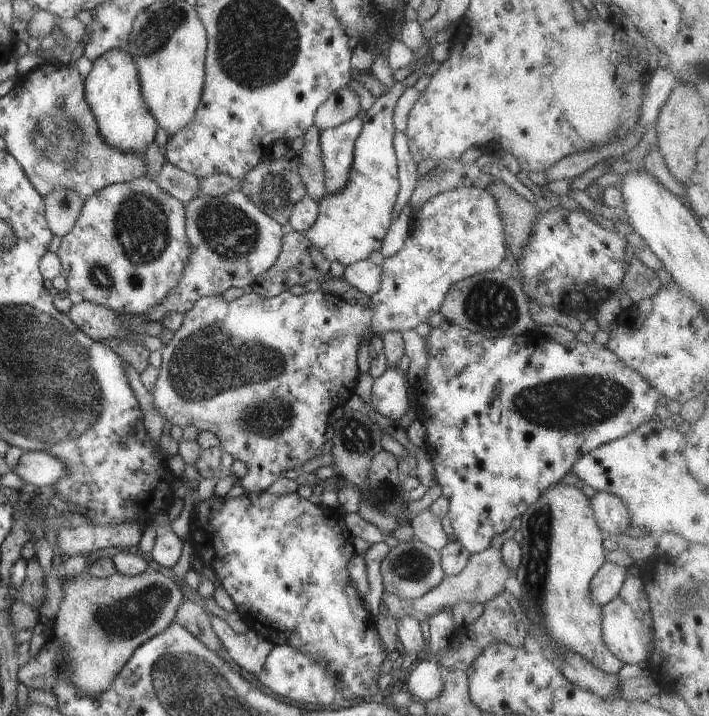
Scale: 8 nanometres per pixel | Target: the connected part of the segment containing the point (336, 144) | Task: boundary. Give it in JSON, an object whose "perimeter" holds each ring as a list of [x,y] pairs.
{"perimeter":[[[355,117],[341,126],[320,132],[326,196],[342,194],[344,186],[350,184],[354,148],[362,130],[363,119]]]}

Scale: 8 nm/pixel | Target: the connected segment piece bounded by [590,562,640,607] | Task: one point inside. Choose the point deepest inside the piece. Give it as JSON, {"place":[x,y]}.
{"place":[609,580]}

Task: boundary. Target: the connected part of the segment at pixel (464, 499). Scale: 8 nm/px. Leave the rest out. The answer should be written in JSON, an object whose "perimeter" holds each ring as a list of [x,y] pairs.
{"perimeter":[[[444,320],[440,326],[432,328],[432,332],[424,337],[424,342],[424,348],[428,354],[425,376],[412,388],[416,399],[417,421],[424,426],[427,432],[425,450],[431,456],[436,485],[440,486],[443,497],[450,500],[447,517],[452,523],[453,534],[456,536],[457,542],[460,542],[470,552],[470,555],[487,550],[492,542],[491,539],[499,534],[503,535],[509,530],[512,521],[522,517],[548,487],[560,483],[571,472],[572,466],[578,458],[589,454],[598,446],[613,442],[637,430],[643,423],[651,420],[660,402],[664,401],[662,394],[658,390],[654,390],[636,370],[626,366],[606,345],[598,344],[598,342],[582,344],[574,340],[573,343],[558,344],[552,338],[535,332],[488,339],[448,320]]]}

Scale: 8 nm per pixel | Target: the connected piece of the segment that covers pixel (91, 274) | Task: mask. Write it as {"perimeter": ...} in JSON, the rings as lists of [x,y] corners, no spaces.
{"perimeter":[[[139,177],[131,182],[113,183],[84,201],[74,227],[61,237],[57,256],[61,261],[60,275],[68,282],[67,291],[79,293],[86,301],[126,315],[142,316],[152,306],[164,302],[170,290],[180,282],[192,252],[186,235],[184,204],[164,192],[156,181]]]}

